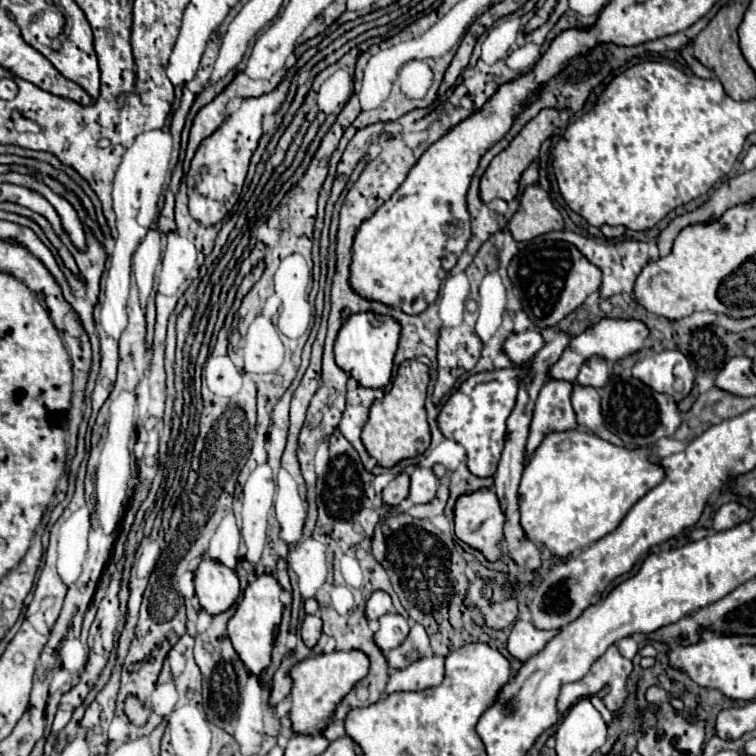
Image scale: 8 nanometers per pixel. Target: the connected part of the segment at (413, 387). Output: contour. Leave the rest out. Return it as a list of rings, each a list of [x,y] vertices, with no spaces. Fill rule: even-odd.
[[[411,359],[399,365],[399,373],[393,381],[391,391],[379,403],[371,405],[369,421],[363,429],[363,445],[367,453],[377,461],[381,467],[393,467],[403,459],[411,459],[423,455],[431,443],[431,433],[427,425],[427,411],[425,411],[425,397],[427,397],[427,383],[429,383],[429,367]]]

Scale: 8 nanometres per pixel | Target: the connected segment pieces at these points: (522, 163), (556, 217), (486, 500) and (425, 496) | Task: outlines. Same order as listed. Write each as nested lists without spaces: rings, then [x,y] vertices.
[[[543,109],[535,119],[531,119],[519,133],[517,133],[517,137],[509,143],[509,147],[507,149],[503,149],[493,161],[491,161],[491,165],[487,167],[487,171],[485,171],[485,175],[481,177],[481,199],[485,201],[485,203],[489,203],[491,199],[505,199],[505,201],[513,201],[515,197],[517,197],[517,193],[519,193],[519,181],[521,181],[521,175],[523,175],[523,171],[535,161],[535,157],[539,155],[539,139],[541,139],[541,143],[545,141],[545,139],[549,139],[551,135],[553,135],[553,131],[555,131],[555,123],[561,123],[561,119],[559,119],[559,109]]]
[[[531,185],[521,195],[521,207],[509,221],[509,231],[515,241],[531,241],[539,235],[561,231],[563,217],[549,199],[549,193],[539,185]]]
[[[491,489],[459,497],[455,511],[455,535],[469,547],[481,551],[489,561],[501,557],[503,513]]]
[[[417,467],[411,473],[411,491],[409,491],[411,503],[425,505],[425,503],[433,501],[435,493],[437,493],[437,485],[439,485],[439,479],[433,475],[431,469]]]

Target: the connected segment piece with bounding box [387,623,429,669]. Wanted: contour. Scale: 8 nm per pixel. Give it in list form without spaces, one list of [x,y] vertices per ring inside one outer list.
[[[413,623],[407,639],[393,651],[387,653],[387,661],[391,667],[401,669],[411,665],[413,661],[417,661],[419,657],[423,657],[429,651],[429,637],[427,631],[421,623]]]

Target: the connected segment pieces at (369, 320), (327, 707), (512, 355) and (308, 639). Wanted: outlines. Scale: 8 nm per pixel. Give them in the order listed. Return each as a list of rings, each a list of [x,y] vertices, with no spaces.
[[[373,311],[355,313],[339,329],[335,341],[335,361],[347,375],[357,379],[363,387],[371,389],[385,387],[391,381],[393,357],[397,353],[399,337],[401,337],[401,325],[393,317],[377,315]]]
[[[333,651],[327,655],[307,657],[293,665],[291,679],[291,729],[295,735],[321,735],[331,723],[337,705],[347,697],[347,693],[361,681],[369,671],[369,659],[361,651]]]
[[[523,331],[523,333],[511,333],[505,339],[505,353],[507,357],[515,363],[515,365],[523,365],[525,361],[531,361],[535,357],[535,353],[543,347],[543,339],[541,333],[537,331]]]
[[[307,615],[305,621],[303,621],[303,627],[301,627],[301,637],[305,641],[307,647],[315,647],[315,643],[319,641],[321,637],[321,617],[319,615]]]

